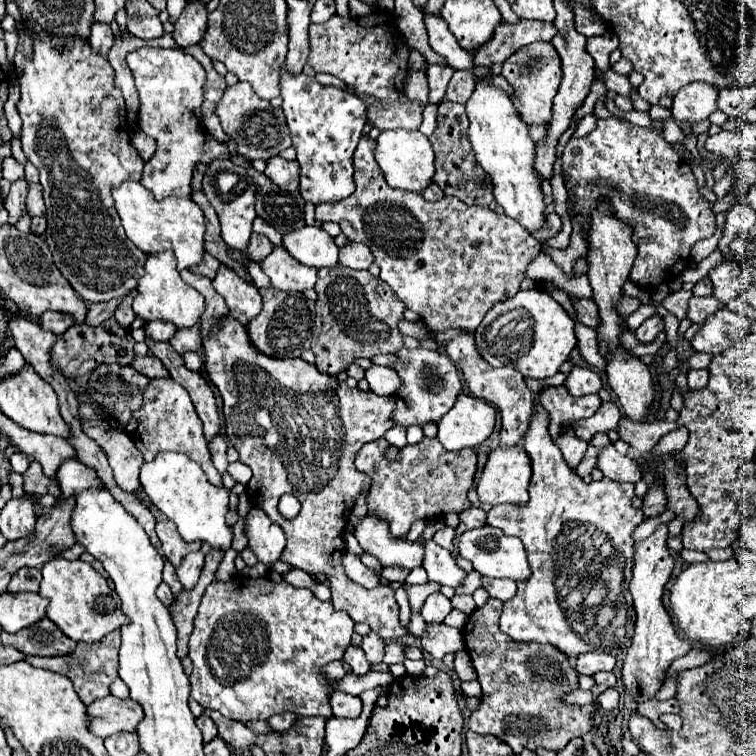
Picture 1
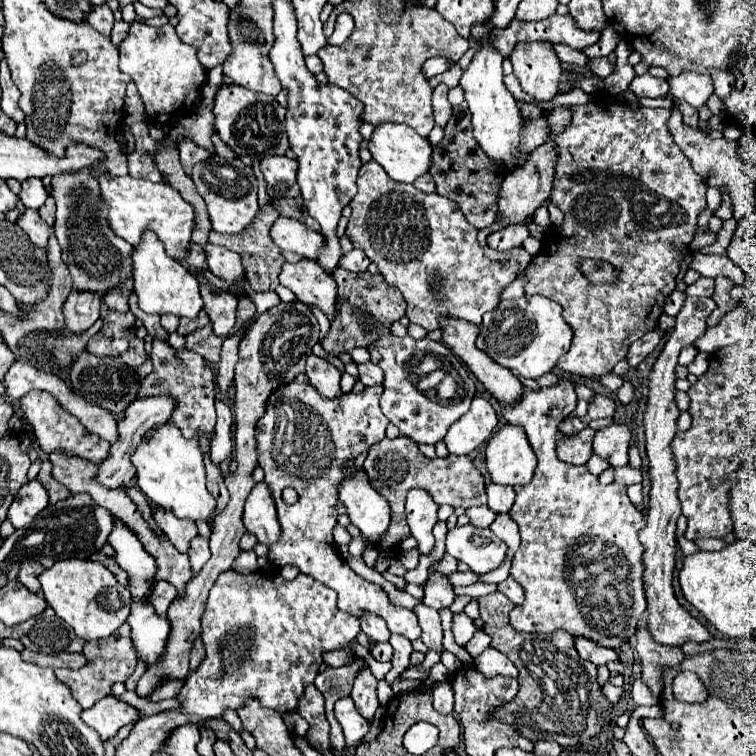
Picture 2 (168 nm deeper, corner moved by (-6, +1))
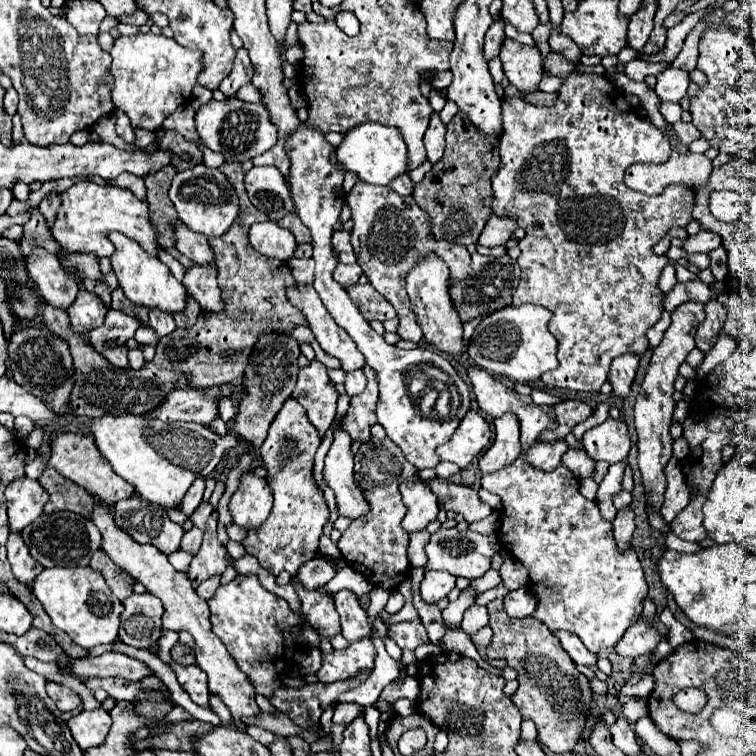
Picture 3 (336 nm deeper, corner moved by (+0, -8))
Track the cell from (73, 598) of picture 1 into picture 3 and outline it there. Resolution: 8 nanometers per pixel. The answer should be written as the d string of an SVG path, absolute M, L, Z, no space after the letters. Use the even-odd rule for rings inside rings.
M55 567L45 569L33 581L33 593L51 617L53 625L65 631L83 649L113 643L119 633L121 601L111 593L103 575L91 567Z

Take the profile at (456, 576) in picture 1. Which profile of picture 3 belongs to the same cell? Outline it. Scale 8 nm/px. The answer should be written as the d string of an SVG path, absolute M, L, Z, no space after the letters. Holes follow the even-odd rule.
M407 481L401 485L403 503L407 505L407 515L401 521L401 527L407 533L423 531L431 521L437 519L437 497L425 483Z

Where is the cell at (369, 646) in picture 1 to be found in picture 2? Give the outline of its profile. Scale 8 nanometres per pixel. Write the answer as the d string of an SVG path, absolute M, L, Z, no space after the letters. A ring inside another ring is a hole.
M363 612L363 616L359 618L361 620L361 630L369 636L369 638L377 638L377 642L387 642L391 632L387 628L387 624L377 616L377 614L371 614L371 612Z

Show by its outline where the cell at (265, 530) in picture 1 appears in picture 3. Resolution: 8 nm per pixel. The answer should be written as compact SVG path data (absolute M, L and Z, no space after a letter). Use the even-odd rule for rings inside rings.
M253 473L241 479L241 487L229 501L229 511L233 521L243 529L255 529L265 523L271 513L273 495L265 479L255 477Z

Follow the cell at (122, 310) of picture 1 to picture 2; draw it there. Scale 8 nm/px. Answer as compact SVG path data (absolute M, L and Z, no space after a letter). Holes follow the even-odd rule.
M127 280L127 282L123 282L123 284L115 286L115 288L111 288L111 290L103 296L103 300L105 300L105 304L107 304L109 310L127 312L127 310L129 310L127 300L129 300L129 294L131 294L131 292L133 292L133 282Z

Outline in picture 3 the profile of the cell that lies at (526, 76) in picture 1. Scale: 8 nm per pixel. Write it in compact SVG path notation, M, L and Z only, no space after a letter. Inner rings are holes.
M505 39L499 57L503 61L505 77L513 87L517 87L523 95L539 91L545 71L543 57L537 47L527 47L513 39Z

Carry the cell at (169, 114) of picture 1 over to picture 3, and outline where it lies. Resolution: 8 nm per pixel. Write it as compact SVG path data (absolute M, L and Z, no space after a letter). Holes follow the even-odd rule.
M137 33L131 37L119 37L109 53L113 57L109 71L115 77L113 103L127 113L135 129L157 131L179 105L189 101L201 71L201 53L189 51L165 35Z

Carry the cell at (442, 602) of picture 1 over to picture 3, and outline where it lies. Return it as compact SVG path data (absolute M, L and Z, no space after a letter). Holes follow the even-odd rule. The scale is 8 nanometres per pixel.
M427 569L419 587L419 595L425 603L437 603L441 599L447 599L453 587L455 587L455 577L451 573Z

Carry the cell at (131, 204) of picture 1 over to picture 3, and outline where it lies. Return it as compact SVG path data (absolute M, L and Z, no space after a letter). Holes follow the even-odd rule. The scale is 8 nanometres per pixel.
M81 181L61 193L61 209L51 233L65 251L97 253L99 257L109 257L115 253L115 247L111 247L111 239L107 239L107 235L119 231L141 243L149 255L157 257L161 247L157 245L157 231L149 213L149 203L145 199L137 199L129 189Z

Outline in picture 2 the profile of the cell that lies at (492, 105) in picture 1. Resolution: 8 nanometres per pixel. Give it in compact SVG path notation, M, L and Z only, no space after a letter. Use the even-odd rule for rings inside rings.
M477 22L471 30L473 30L471 40L481 44L481 48L473 56L473 62L469 64L469 68L463 72L459 86L465 90L465 100L473 114L473 128L475 128L477 142L481 144L481 148L485 150L485 154L489 158L493 158L495 162L499 162L507 170L511 170L515 164L515 158L517 158L521 112L517 108L515 98L503 84L503 70L501 70L503 56L495 46L489 44L491 28L485 22Z

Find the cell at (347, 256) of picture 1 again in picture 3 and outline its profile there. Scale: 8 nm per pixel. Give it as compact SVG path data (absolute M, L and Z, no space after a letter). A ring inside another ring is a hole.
M339 263L337 269L335 269L335 281L339 281L343 287L355 285L361 275L363 275L363 271L361 271L359 263L353 263L353 265L343 265L343 263Z

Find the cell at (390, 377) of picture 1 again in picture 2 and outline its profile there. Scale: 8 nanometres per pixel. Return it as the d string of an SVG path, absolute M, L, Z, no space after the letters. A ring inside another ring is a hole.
M365 362L365 364L359 364L359 382L363 386L373 386L373 384L383 384L381 382L383 374L381 374L381 368L373 362Z

